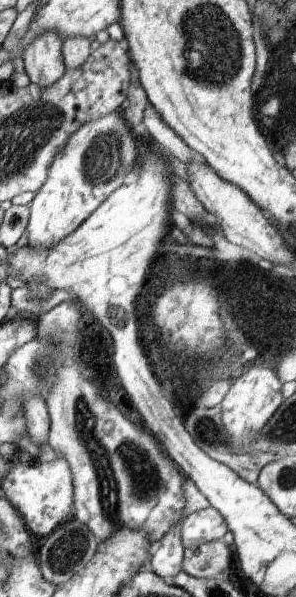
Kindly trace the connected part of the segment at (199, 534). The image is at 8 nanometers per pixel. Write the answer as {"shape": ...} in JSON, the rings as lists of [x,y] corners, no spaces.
{"shape":[[[212,505],[191,513],[183,523],[183,547],[193,548],[200,542],[222,539],[228,531],[224,516]]]}

